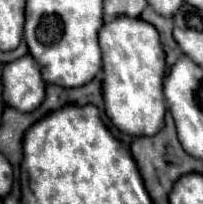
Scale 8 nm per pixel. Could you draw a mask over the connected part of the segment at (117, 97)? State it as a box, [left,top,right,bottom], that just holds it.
[99,17,165,137]

